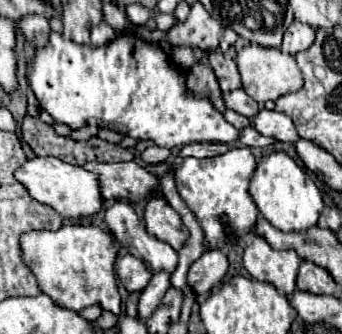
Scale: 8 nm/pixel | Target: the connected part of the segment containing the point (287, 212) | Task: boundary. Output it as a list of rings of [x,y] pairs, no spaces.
[[[274,151],[258,161],[250,179],[250,197],[254,199],[262,217],[280,231],[304,231],[316,225],[324,207],[322,195],[310,175],[284,151]]]

